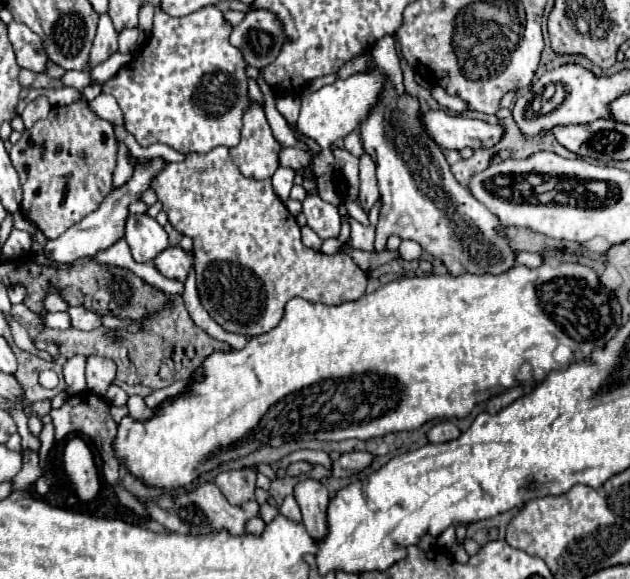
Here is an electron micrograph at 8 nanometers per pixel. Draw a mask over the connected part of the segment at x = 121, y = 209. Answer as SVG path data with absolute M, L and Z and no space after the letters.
M153 157L153 159L145 161L145 163L137 163L137 165L135 165L135 171L133 171L133 175L131 175L131 179L129 179L125 185L113 189L113 191L103 199L103 203L99 205L97 211L89 213L83 221L79 221L79 223L73 225L69 231L65 231L65 235L61 235L61 237L57 237L57 239L53 239L53 241L47 241L47 245L45 245L47 257L53 259L53 261L57 261L57 263L71 263L71 261L75 261L75 259L79 259L79 257L95 255L95 253L99 253L99 251L105 251L105 249L109 249L113 243L117 243L119 239L123 239L125 221L127 221L127 217L129 217L129 205L141 199L141 195L149 189L151 181L161 173L161 169L163 169L165 165L167 165L167 161L165 161L163 157Z

